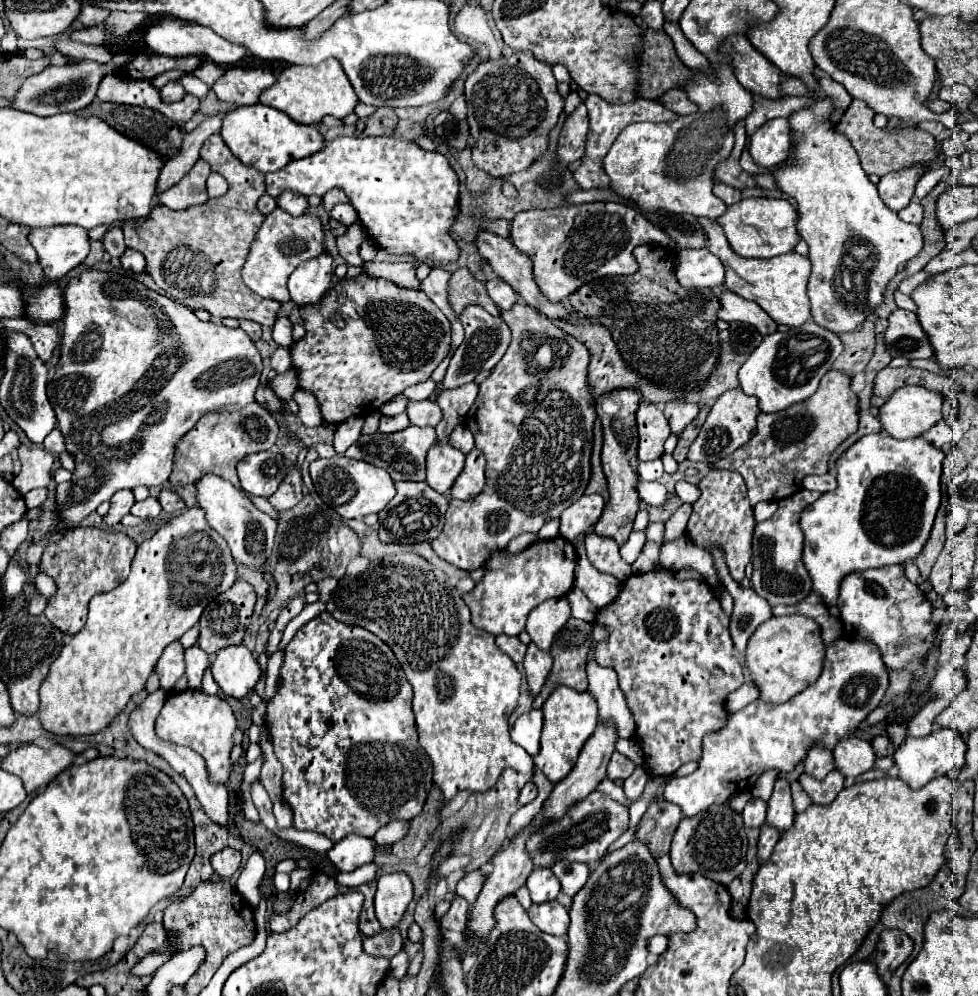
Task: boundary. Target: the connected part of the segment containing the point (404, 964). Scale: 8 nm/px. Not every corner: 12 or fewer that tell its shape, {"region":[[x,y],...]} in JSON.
{"region":[[402,949],[390,960],[388,974],[402,980],[408,960]]}

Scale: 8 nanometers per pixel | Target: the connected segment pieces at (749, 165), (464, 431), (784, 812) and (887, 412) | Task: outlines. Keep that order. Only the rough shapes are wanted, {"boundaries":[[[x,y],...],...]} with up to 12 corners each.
{"boundaries":[[[748,150],[742,152],[739,163],[746,172],[770,172],[768,168],[760,168],[750,158]],[[464,423],[454,428],[452,446],[465,455],[474,448],[472,433]],[[778,778],[766,822],[782,832],[792,826],[790,784]],[[896,390],[880,408],[892,438],[916,438],[942,420],[944,398]]]}

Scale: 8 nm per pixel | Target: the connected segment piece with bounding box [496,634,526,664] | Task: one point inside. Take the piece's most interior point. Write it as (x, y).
(511, 645)

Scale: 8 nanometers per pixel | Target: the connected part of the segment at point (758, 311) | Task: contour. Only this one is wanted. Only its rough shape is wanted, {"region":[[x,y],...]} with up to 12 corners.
{"region":[[722,292],[718,320],[748,322],[760,334],[778,324],[756,304]]}

